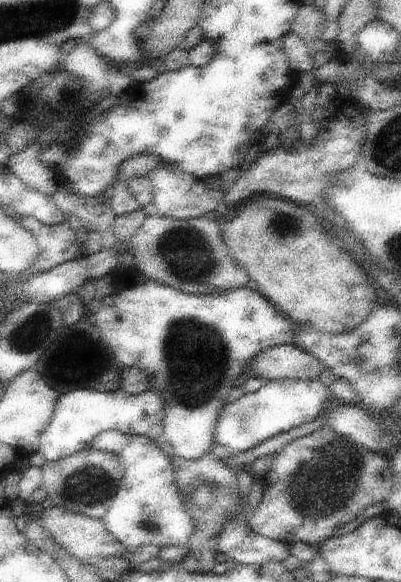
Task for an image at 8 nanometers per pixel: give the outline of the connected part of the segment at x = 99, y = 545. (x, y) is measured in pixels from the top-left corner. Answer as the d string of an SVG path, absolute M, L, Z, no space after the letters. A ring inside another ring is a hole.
M47 504L42 515L44 528L54 536L63 549L81 560L84 564L95 565L110 556L122 556L128 550L115 536L110 534L103 519L95 519L86 514L78 514L60 506Z

